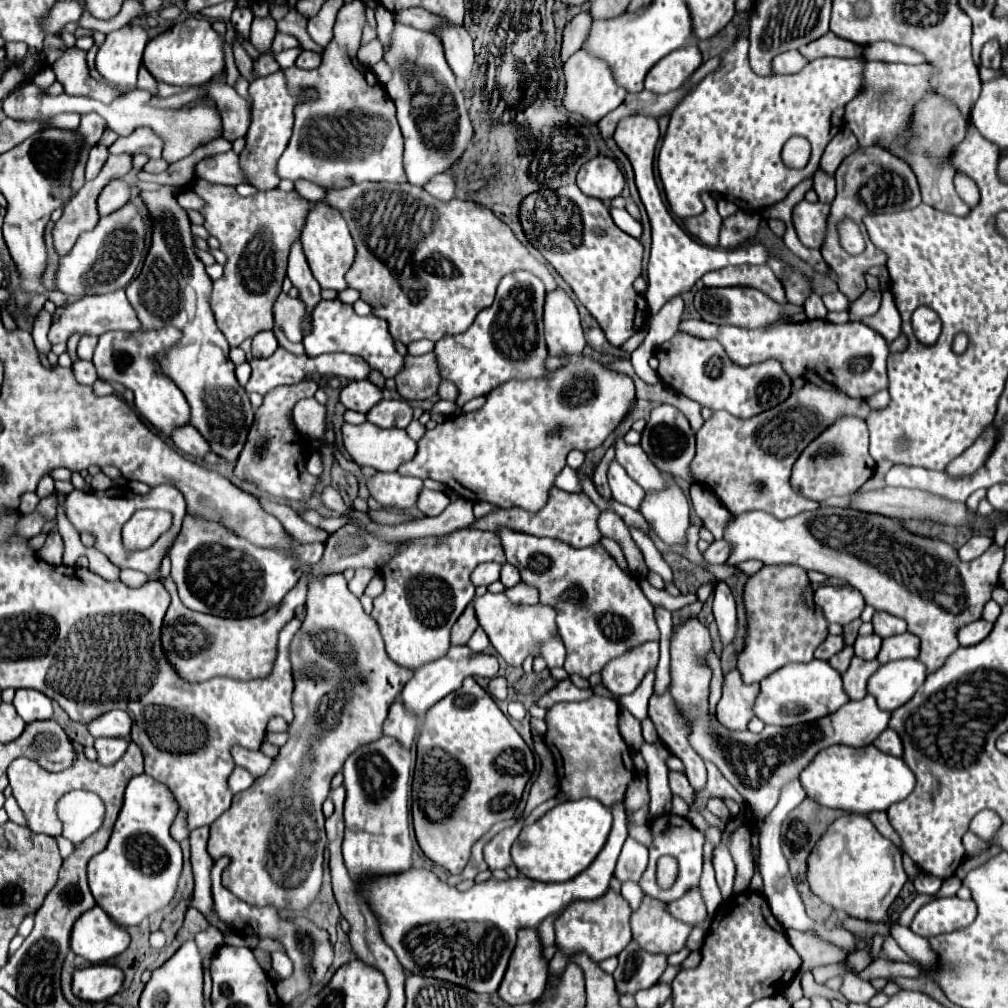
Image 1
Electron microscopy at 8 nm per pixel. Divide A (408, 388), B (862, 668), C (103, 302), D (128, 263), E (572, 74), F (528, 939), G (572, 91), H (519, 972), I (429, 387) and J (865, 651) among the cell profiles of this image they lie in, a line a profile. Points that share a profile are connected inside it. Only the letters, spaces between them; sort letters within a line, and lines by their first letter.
A I
B
C
D
E G
F H
J

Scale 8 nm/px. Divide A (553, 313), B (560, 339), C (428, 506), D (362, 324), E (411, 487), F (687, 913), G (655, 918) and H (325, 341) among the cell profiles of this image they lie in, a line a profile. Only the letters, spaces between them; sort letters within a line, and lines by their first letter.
A B
C
D H
E
F
G

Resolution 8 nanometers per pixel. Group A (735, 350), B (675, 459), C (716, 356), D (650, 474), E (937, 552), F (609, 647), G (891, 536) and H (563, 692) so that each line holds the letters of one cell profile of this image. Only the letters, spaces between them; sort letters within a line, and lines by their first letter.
A
B
C
D
E G
F
H

